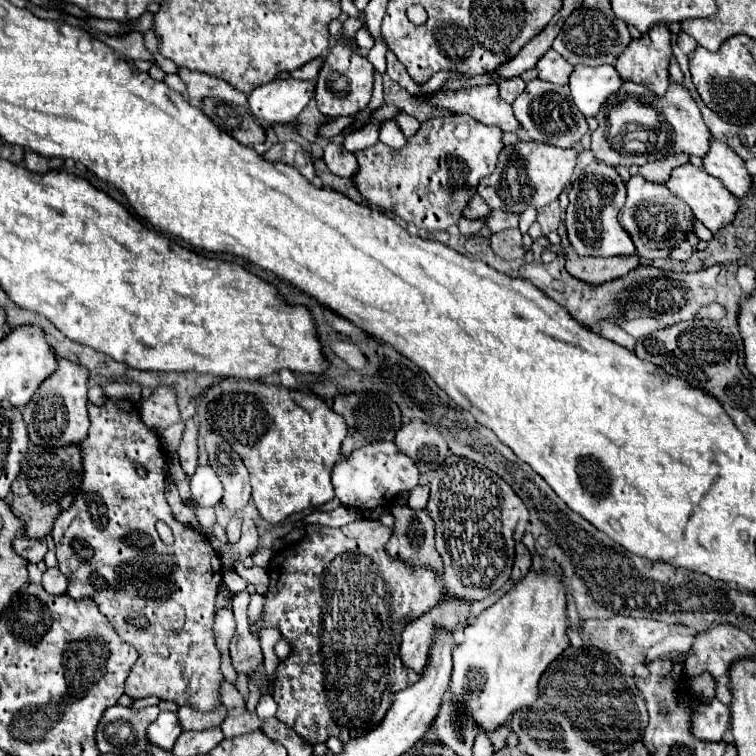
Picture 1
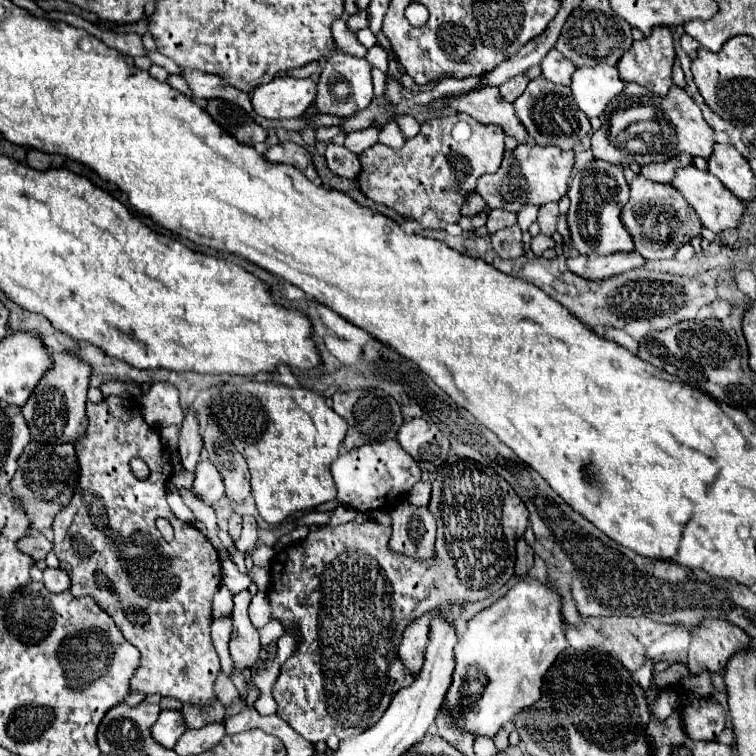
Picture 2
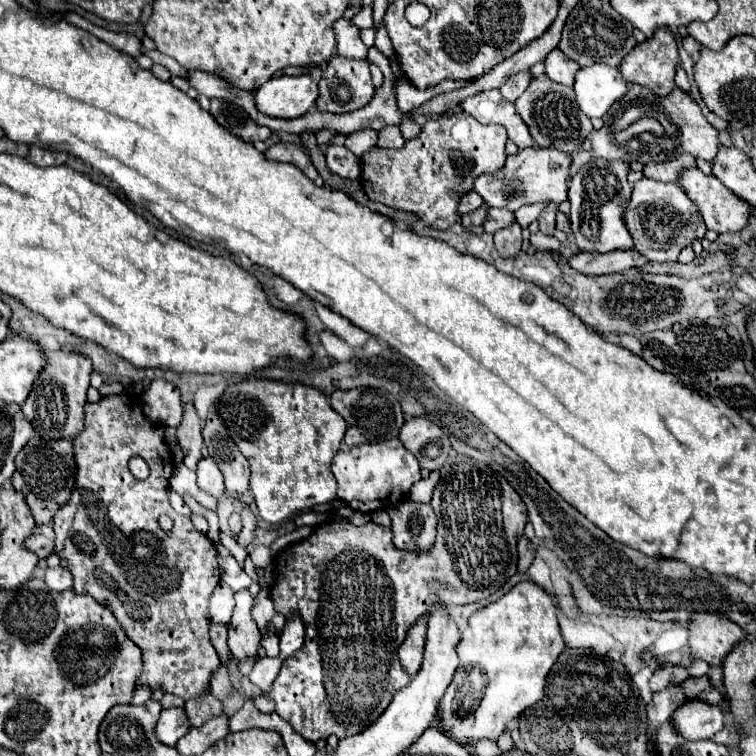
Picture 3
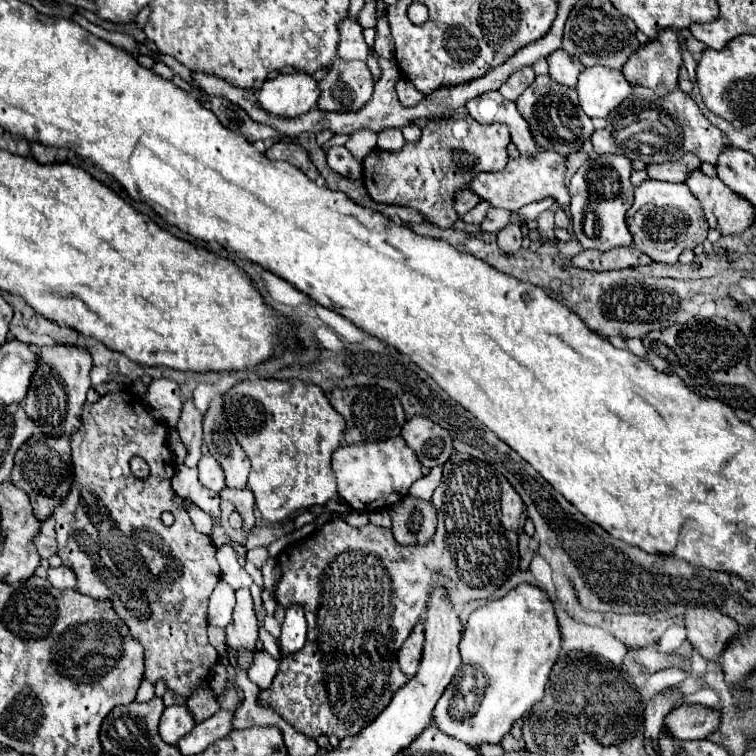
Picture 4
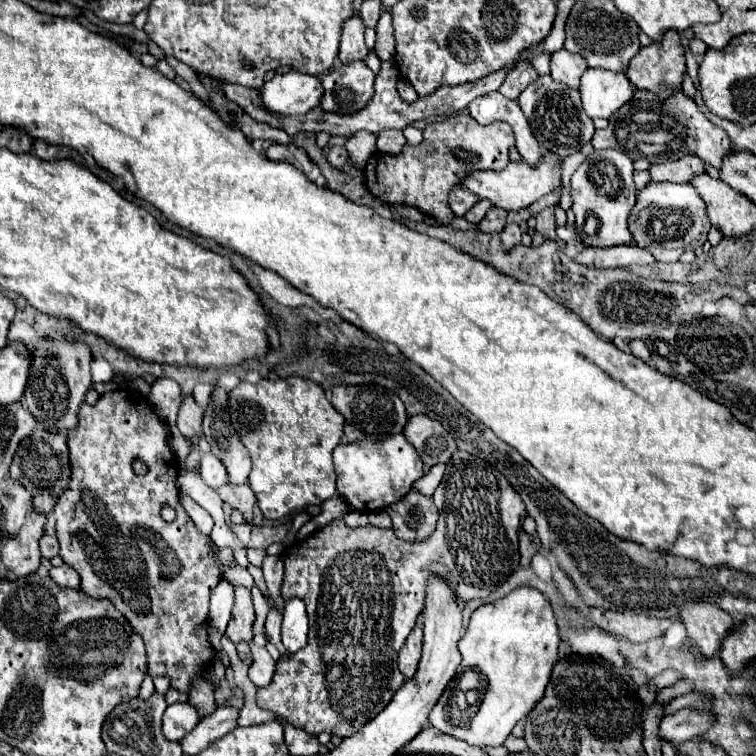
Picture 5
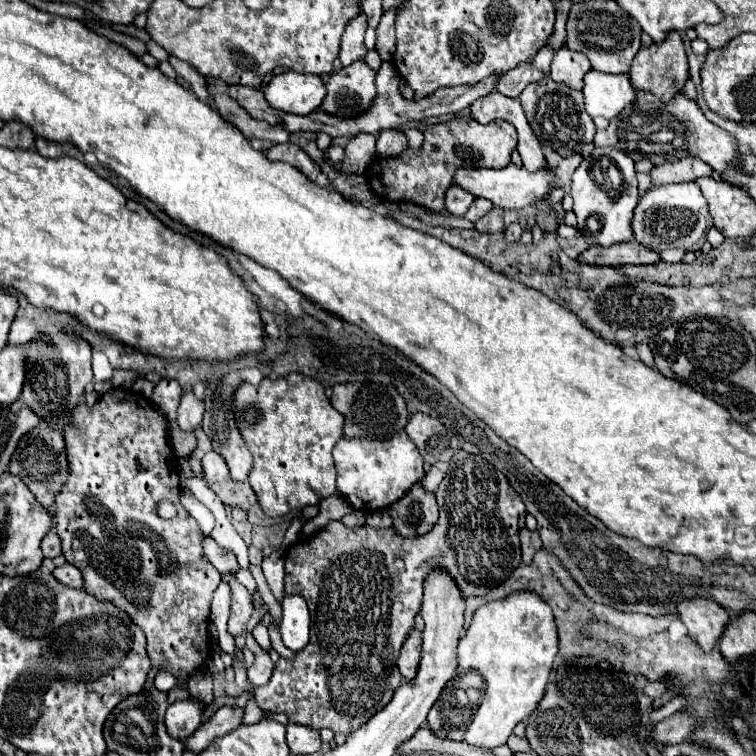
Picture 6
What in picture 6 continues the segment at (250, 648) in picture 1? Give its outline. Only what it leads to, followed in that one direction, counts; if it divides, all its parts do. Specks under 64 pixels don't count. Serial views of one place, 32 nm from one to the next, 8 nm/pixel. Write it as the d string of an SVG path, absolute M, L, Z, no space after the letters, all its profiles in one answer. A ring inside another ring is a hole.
M224 572L222 580L230 586L232 590L232 606L230 606L230 618L228 618L228 628L236 636L240 632L246 632L246 622L250 620L252 614L252 604L250 604L250 594L248 590L234 578L232 572Z

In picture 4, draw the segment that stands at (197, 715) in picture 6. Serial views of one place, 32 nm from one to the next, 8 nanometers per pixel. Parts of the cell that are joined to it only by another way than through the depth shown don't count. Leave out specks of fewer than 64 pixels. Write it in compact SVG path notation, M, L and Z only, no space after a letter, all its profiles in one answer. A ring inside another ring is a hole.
M174 704L164 710L164 716L160 720L160 736L168 740L168 744L176 744L182 736L186 736L194 728L196 720L186 704Z

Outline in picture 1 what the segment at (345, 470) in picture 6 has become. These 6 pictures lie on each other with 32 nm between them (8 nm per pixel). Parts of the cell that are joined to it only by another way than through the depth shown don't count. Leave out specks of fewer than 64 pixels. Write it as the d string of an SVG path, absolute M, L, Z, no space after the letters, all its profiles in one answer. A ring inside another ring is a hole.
M376 442L356 452L342 456L332 470L332 484L336 488L336 498L344 506L352 506L356 510L368 512L374 508L390 508L398 494L412 490L418 484L420 472L416 464L398 450L394 442Z

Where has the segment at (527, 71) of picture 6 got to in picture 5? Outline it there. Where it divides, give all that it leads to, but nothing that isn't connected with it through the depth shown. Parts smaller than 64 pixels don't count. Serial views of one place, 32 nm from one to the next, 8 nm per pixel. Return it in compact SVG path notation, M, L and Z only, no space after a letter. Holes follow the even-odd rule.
M522 62L522 64L518 64L516 68L512 68L512 70L506 74L506 80L504 80L502 86L498 88L498 92L504 94L504 96L508 96L508 98L512 98L512 100L516 100L516 98L520 96L520 92L522 92L528 84L532 84L532 82L536 82L536 80L538 80L538 72L534 70L534 66L528 64L528 62Z

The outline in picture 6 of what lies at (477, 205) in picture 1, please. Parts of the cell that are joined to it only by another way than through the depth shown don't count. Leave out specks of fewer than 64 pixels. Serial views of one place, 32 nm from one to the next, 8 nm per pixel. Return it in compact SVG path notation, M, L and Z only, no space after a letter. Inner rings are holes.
M450 186L446 190L446 210L454 216L464 216L472 202L474 202L474 196L470 192L464 192L462 188Z

